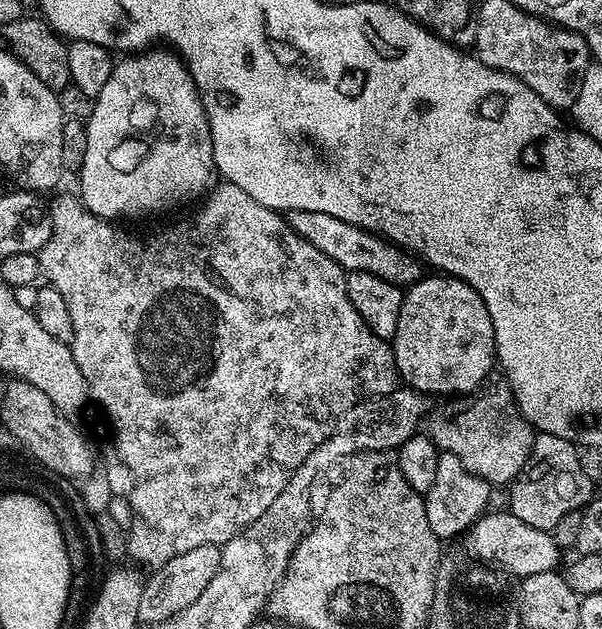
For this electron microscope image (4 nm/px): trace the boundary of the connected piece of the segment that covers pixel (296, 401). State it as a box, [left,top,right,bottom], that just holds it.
[38,182,398,570]

